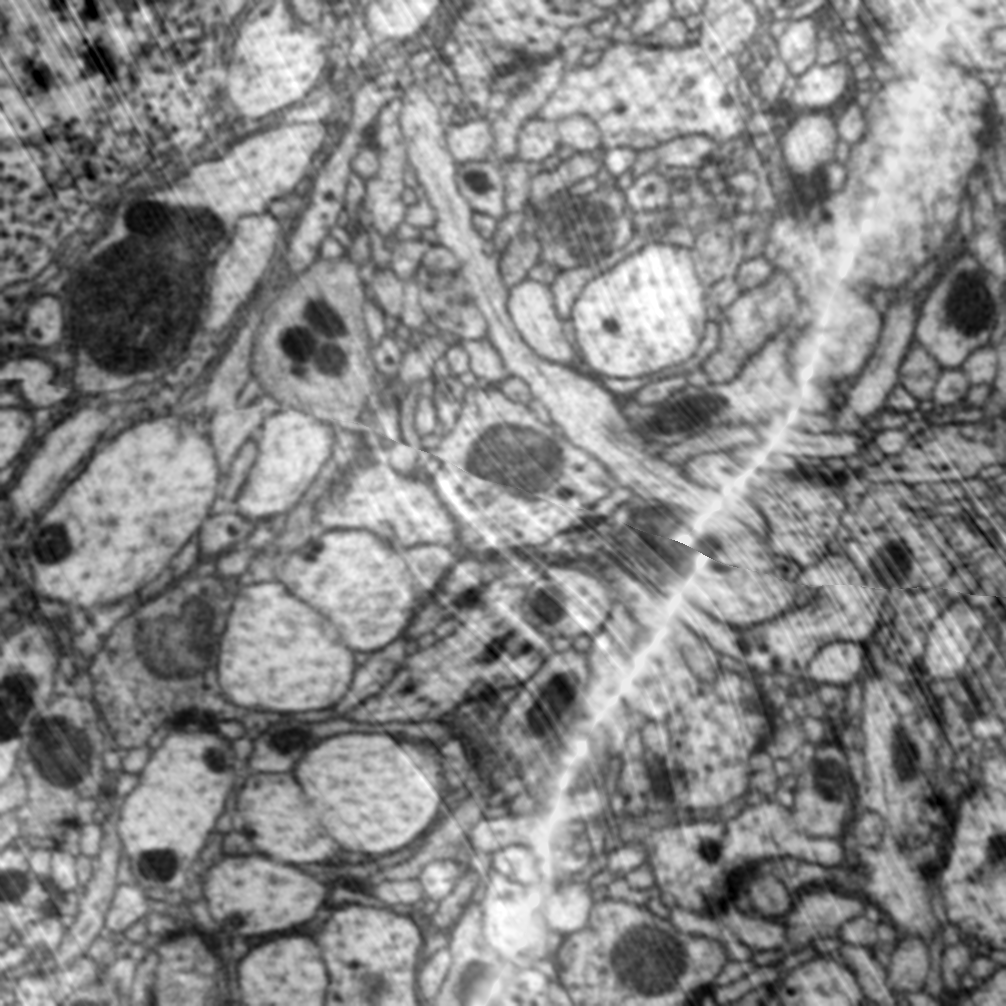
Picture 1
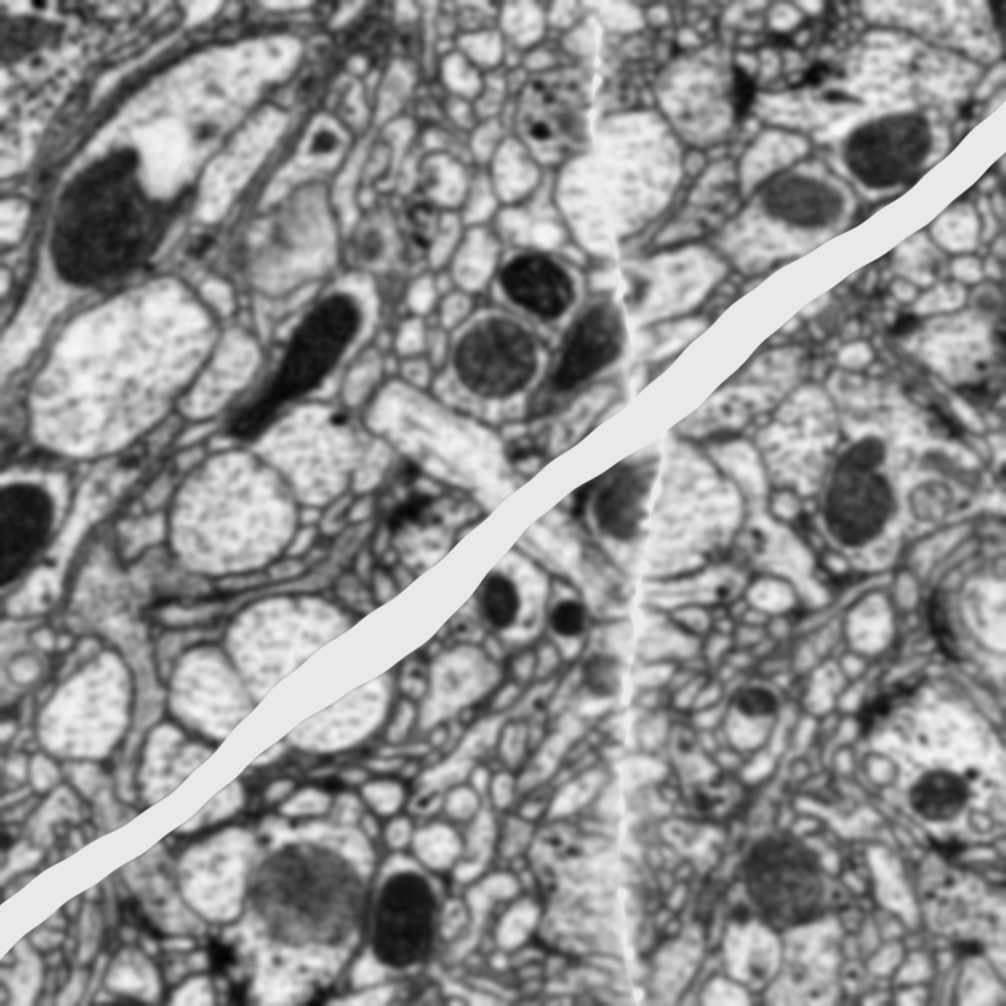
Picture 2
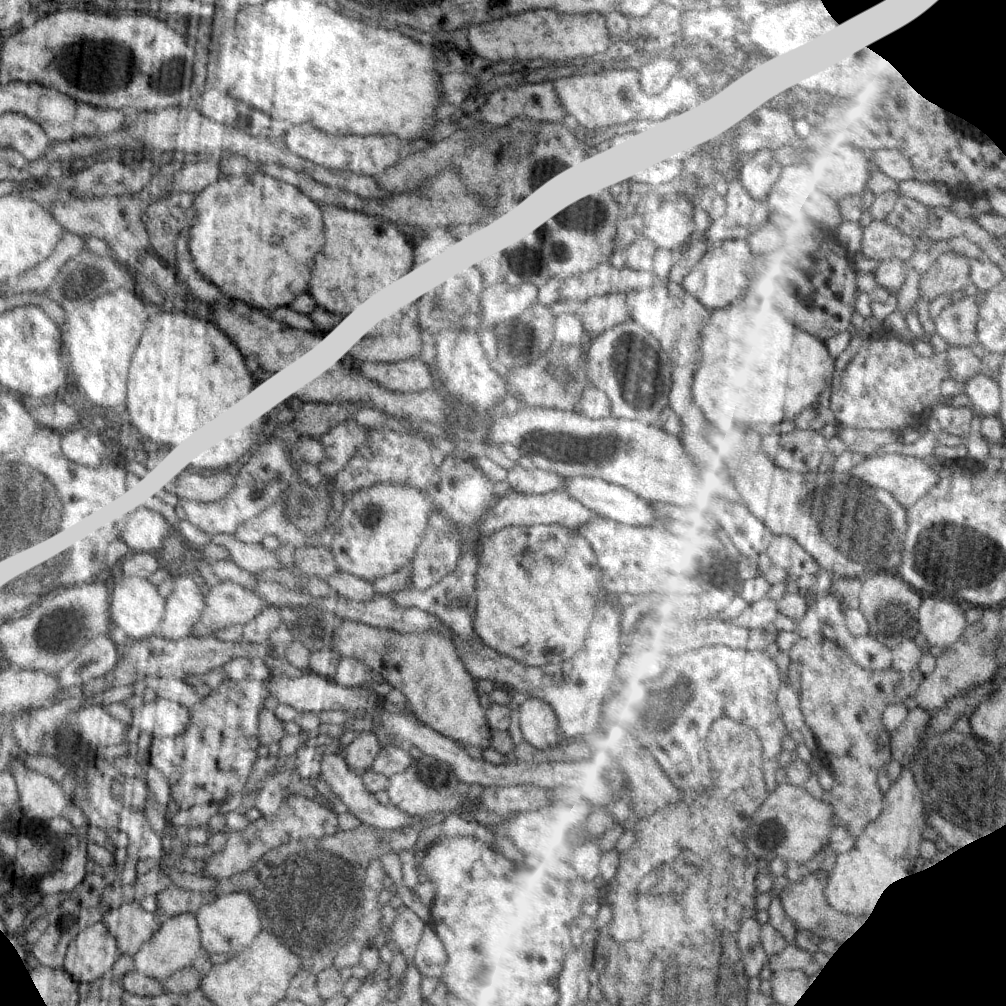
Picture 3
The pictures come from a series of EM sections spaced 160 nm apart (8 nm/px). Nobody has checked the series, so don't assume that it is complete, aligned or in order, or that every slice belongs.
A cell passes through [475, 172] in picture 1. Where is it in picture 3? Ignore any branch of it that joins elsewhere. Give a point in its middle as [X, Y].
[757, 175]

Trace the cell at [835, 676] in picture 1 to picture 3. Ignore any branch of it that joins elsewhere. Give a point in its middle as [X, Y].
[539, 728]

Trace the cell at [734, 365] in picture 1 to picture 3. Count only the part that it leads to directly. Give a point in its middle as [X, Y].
[907, 479]

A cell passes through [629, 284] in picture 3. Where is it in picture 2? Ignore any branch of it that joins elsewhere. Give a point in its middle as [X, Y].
[483, 204]

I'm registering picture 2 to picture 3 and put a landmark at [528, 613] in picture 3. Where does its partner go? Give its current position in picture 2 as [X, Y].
[675, 526]

